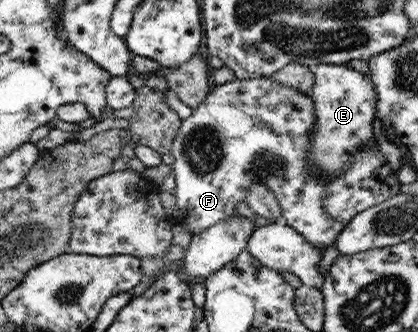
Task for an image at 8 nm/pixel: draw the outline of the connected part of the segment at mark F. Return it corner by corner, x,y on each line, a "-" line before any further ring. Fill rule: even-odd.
271,75
249,80
235,78
224,84
213,84
205,100
192,109
191,116
182,122
170,153
175,157
172,167
177,183
175,195
179,206
179,222
186,226
192,236
204,231
237,214
236,206
247,200
248,188
253,184
261,184
275,193
283,223
293,227
310,244
324,251
336,242
341,230
350,224
357,213
381,204
400,192
397,174
389,167
378,145
358,153
344,174
333,181
314,180
310,172
306,172
310,170
307,167
310,156
308,148
314,122
312,96
301,94
285,84
275,84

